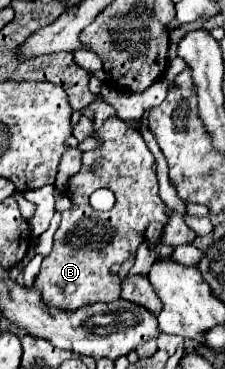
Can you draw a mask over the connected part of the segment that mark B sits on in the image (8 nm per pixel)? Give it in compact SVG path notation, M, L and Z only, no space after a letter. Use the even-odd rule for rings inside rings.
M110 116L94 132L94 138L100 138L102 146L94 148L90 152L84 152L80 172L70 176L70 180L68 180L68 198L70 198L72 206L70 206L70 210L62 212L60 228L54 234L54 248L44 258L40 276L36 278L36 284L34 284L36 288L42 290L42 298L46 304L56 306L56 308L66 308L66 310L76 310L90 302L112 302L112 300L120 298L120 280L118 280L118 276L110 276L110 266L124 264L130 258L130 252L138 250L140 242L144 240L144 232L152 220L156 220L156 222L168 220L164 214L164 202L158 196L158 180L156 180L156 172L152 170L154 160L152 160L152 154L146 148L146 142L140 136L140 132L126 126L120 118ZM98 188L108 188L116 194L116 204L112 210L108 210L108 212L92 210L89 196Z

